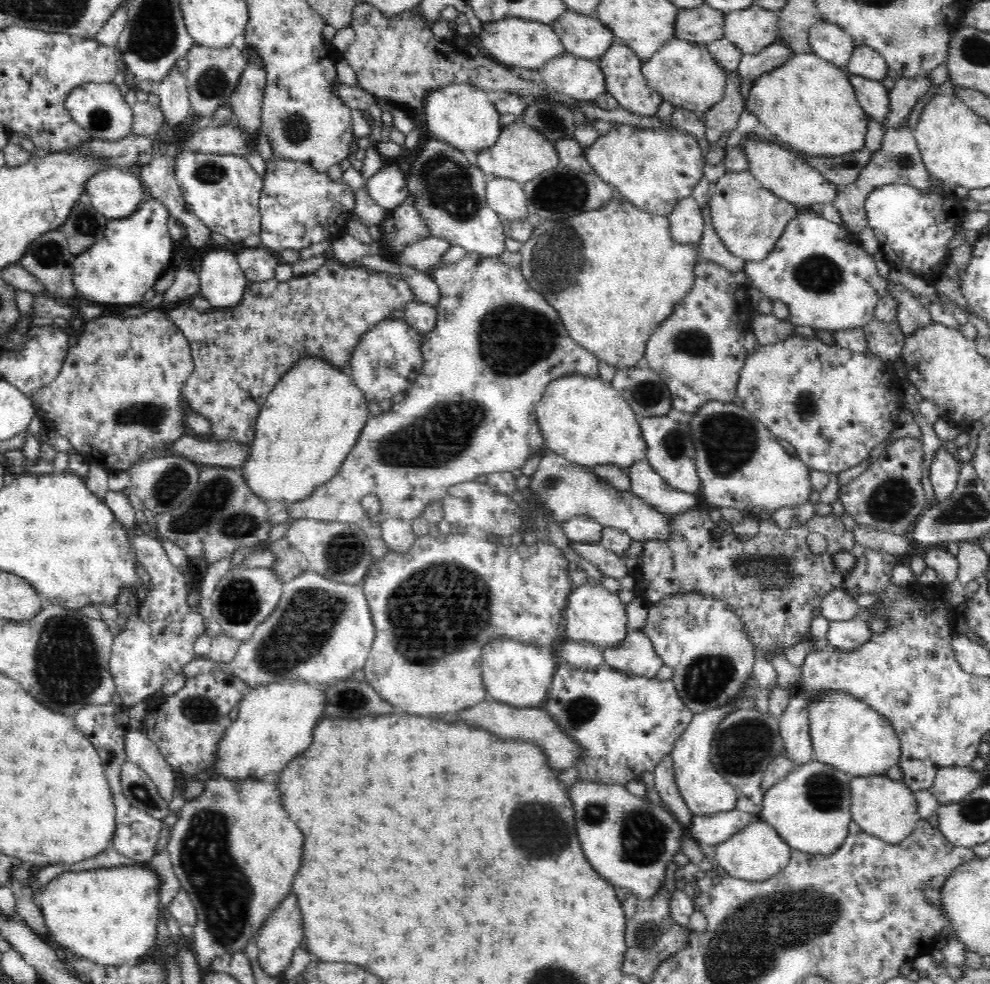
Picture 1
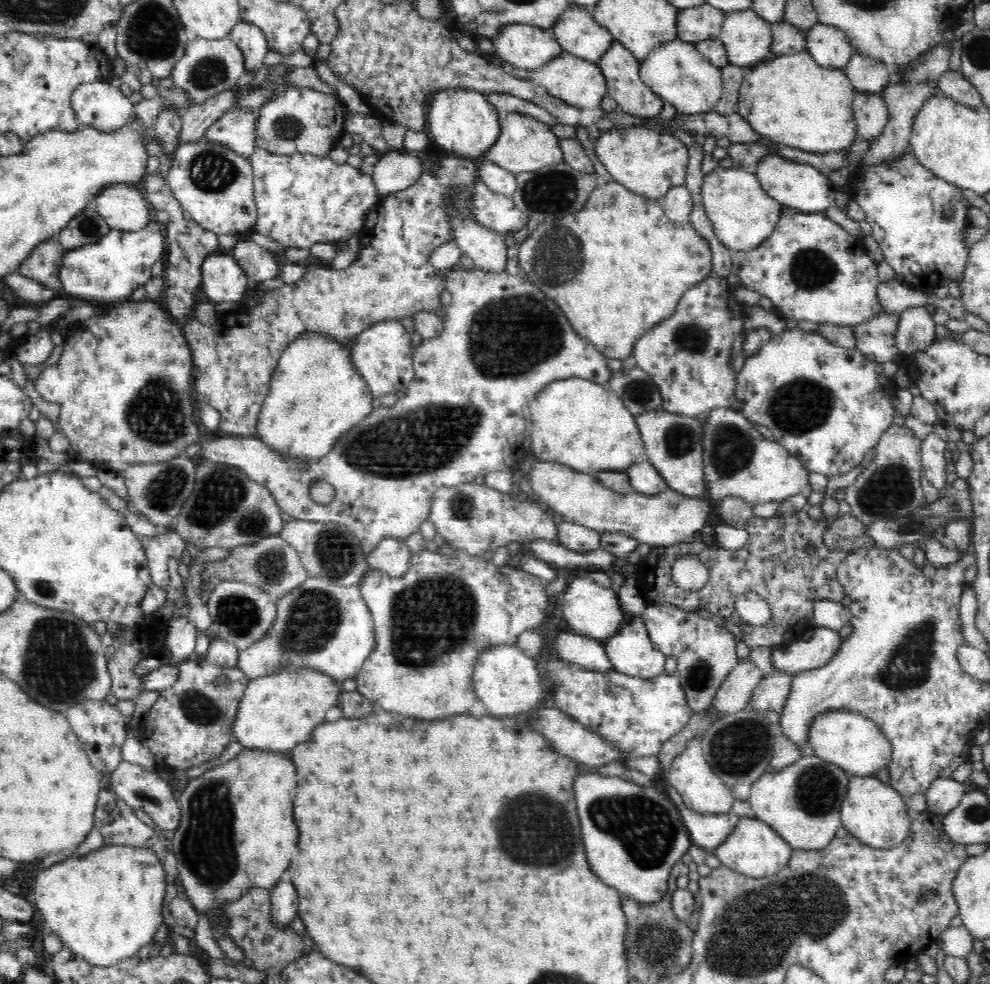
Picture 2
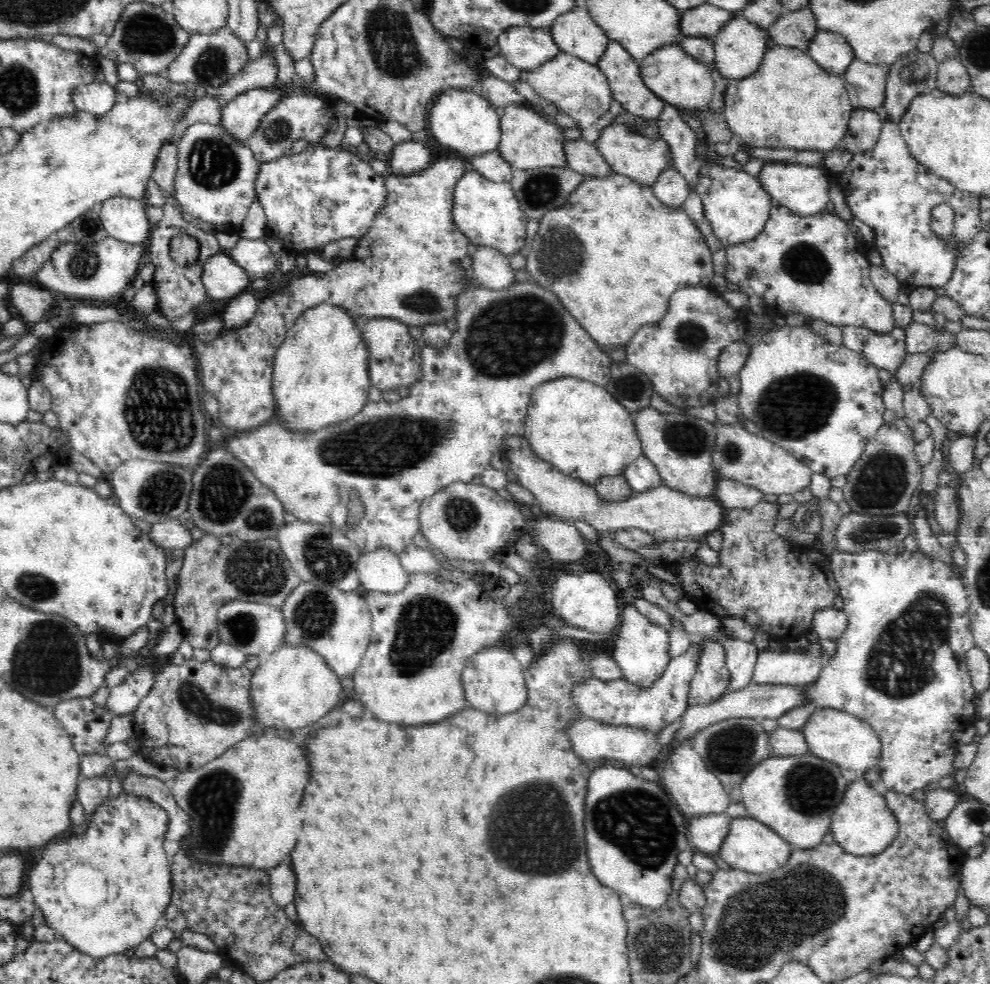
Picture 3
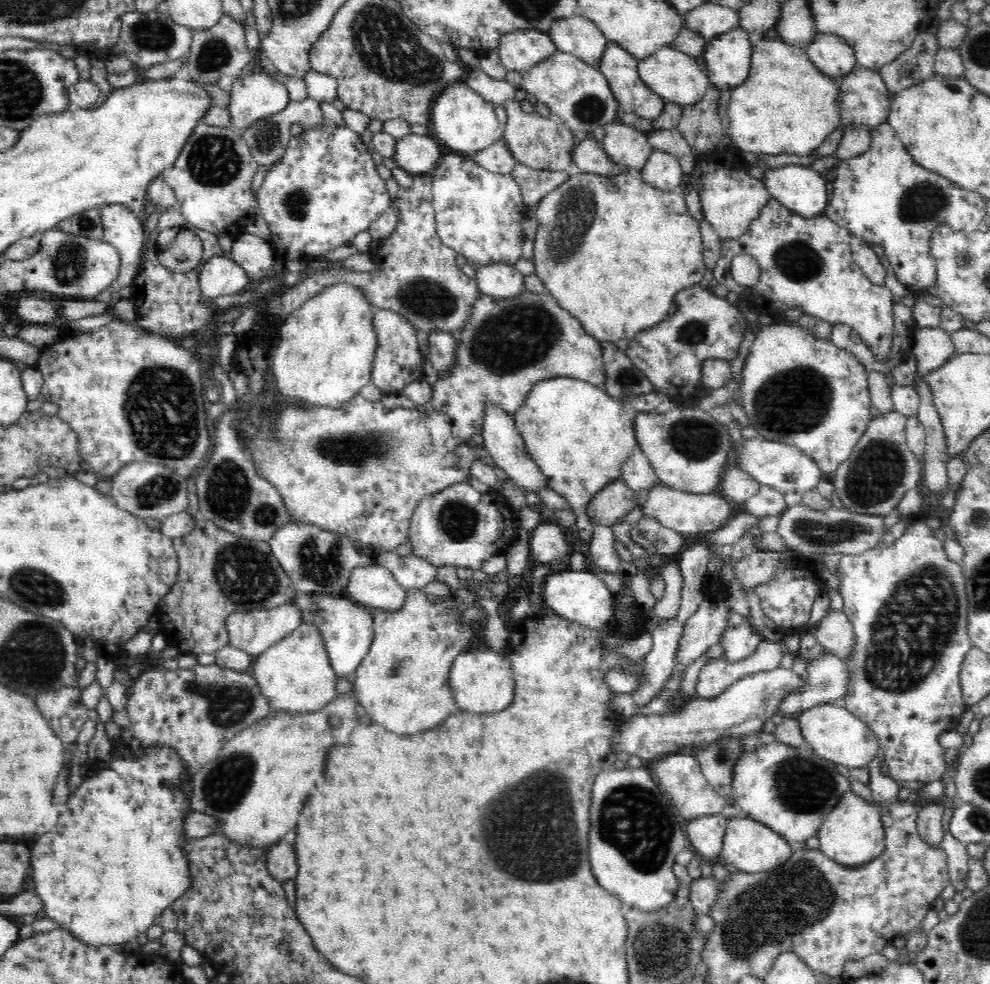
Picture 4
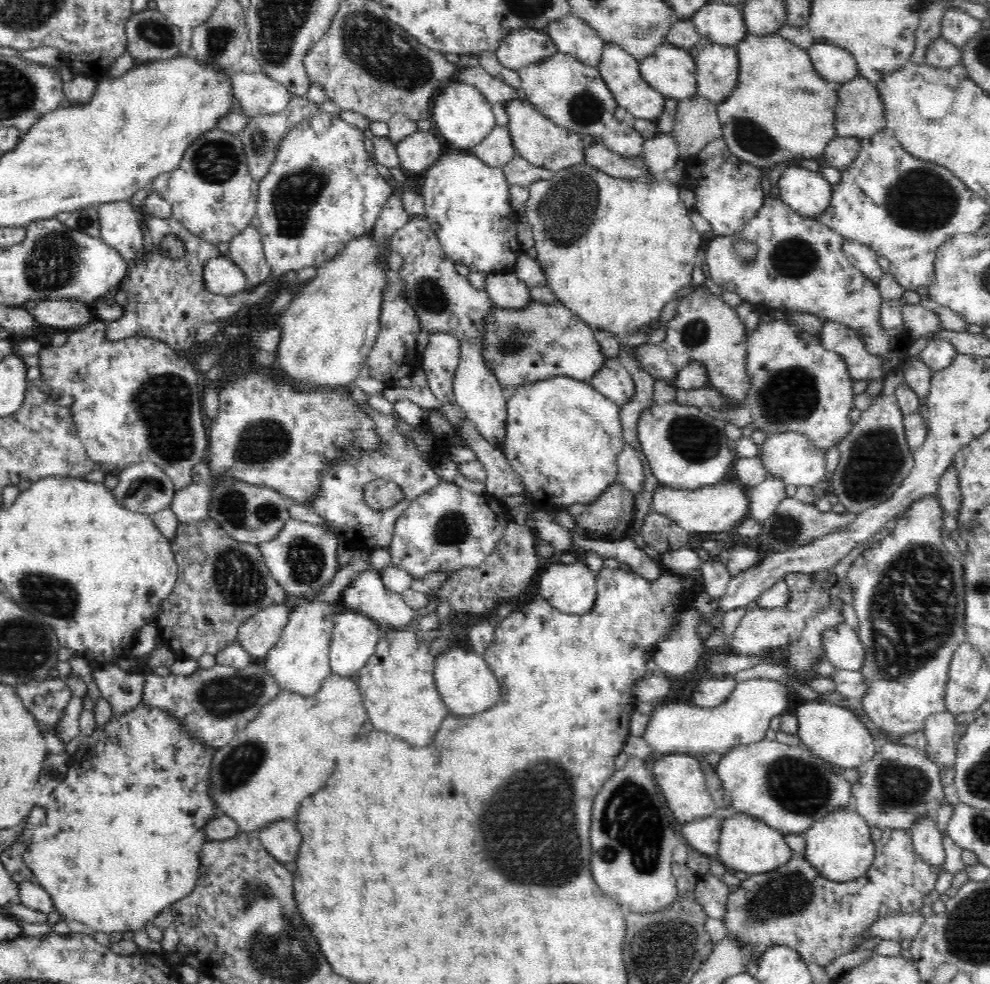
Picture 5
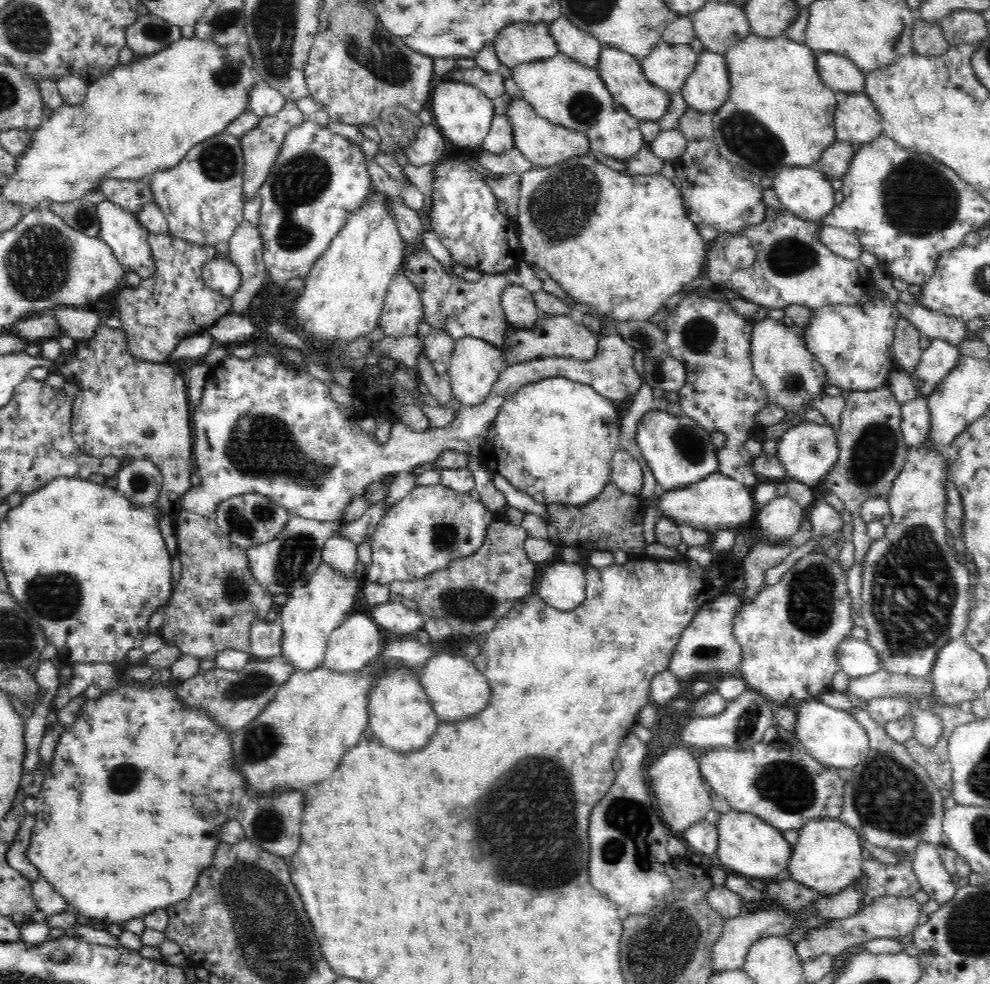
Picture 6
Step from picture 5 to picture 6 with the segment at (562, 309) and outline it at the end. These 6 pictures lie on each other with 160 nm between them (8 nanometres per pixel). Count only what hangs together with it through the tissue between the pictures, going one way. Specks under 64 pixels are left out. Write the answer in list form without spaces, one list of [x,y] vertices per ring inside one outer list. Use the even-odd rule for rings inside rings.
[[[543,315],[539,317],[538,326],[532,330],[521,330],[521,328],[512,327],[510,323],[507,324],[508,328],[508,350],[503,352],[504,360],[509,365],[518,363],[526,363],[542,358],[575,358],[576,360],[592,360],[598,348],[599,340],[602,334],[595,333],[588,329],[584,323],[575,322],[568,315]]]

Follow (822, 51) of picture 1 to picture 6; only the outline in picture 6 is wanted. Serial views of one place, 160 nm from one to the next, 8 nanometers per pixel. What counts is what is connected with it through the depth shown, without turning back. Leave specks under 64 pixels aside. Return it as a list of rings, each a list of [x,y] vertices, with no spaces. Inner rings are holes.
[[[816,52],[816,66],[824,84],[836,94],[865,90],[865,73],[848,57],[832,52]]]

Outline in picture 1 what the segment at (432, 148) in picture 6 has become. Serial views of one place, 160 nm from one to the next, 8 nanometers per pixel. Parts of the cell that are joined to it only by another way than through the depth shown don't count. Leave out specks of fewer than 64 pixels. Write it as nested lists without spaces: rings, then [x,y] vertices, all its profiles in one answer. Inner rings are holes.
[[[384,160],[384,165],[377,174],[366,181],[366,190],[370,198],[386,211],[396,209],[410,194],[408,193],[408,174],[391,160]]]

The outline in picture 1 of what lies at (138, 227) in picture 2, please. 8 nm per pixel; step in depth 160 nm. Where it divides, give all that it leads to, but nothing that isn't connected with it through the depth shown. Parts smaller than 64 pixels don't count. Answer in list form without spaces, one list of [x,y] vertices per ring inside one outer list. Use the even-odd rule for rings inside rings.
[[[116,169],[91,179],[85,197],[107,219],[126,219],[143,206],[147,194],[138,176],[126,169]]]

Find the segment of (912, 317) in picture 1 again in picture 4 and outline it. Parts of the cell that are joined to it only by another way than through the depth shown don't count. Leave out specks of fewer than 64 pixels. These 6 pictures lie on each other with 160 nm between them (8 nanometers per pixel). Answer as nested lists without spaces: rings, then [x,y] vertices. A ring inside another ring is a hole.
[[[916,327],[911,332],[909,351],[916,357],[917,382],[930,371],[940,368],[955,353],[955,346],[952,339],[950,339],[950,333],[942,329],[942,327]]]

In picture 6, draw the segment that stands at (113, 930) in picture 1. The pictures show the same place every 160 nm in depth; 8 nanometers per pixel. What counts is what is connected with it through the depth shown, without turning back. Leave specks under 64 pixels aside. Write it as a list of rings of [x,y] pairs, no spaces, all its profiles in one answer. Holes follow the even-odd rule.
[[[123,682],[123,684],[108,690],[101,691],[100,696],[88,700],[80,718],[57,736],[53,746],[52,760],[44,763],[43,787],[36,797],[39,802],[36,811],[36,826],[31,834],[27,850],[29,861],[39,870],[44,877],[60,893],[69,905],[69,909],[81,920],[94,919],[104,924],[122,924],[136,918],[142,918],[156,909],[168,910],[169,905],[176,904],[190,896],[196,886],[197,878],[206,867],[212,864],[215,850],[220,842],[219,832],[224,823],[234,819],[238,808],[248,796],[244,778],[238,774],[236,760],[232,748],[232,732],[220,721],[216,721],[204,708],[197,708],[192,704],[185,704],[178,699],[174,691],[176,684],[169,683],[162,687],[144,688],[138,682]]]

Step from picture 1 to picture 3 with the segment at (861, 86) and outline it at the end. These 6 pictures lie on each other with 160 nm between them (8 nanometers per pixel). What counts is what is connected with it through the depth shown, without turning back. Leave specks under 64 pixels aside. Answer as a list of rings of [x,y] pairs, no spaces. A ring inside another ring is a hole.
[[[854,108],[843,138],[845,150],[862,153],[874,148],[879,140],[883,120],[882,112]]]

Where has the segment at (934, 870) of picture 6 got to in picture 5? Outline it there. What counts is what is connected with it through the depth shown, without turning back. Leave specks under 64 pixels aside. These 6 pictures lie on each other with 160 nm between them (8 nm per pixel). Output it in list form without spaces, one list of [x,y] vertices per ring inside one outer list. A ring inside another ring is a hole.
[[[934,816],[922,817],[912,825],[909,830],[913,847],[922,860],[940,869],[940,874],[944,872],[945,848],[942,843],[942,833],[936,825]]]

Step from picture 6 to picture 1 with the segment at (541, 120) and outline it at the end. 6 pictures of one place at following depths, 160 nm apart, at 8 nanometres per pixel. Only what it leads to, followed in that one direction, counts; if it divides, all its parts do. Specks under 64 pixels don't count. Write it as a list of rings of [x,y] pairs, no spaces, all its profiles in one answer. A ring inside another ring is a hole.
[[[521,115],[509,125],[503,126],[496,144],[477,153],[478,166],[487,177],[504,177],[521,185],[528,183],[542,172],[555,168],[559,163],[553,143],[538,130],[521,120]]]

